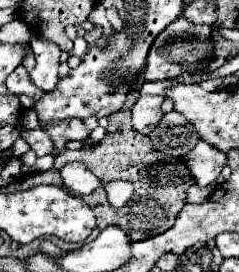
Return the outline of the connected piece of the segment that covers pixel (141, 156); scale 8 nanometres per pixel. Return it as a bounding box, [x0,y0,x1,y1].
[48,111,194,250]

